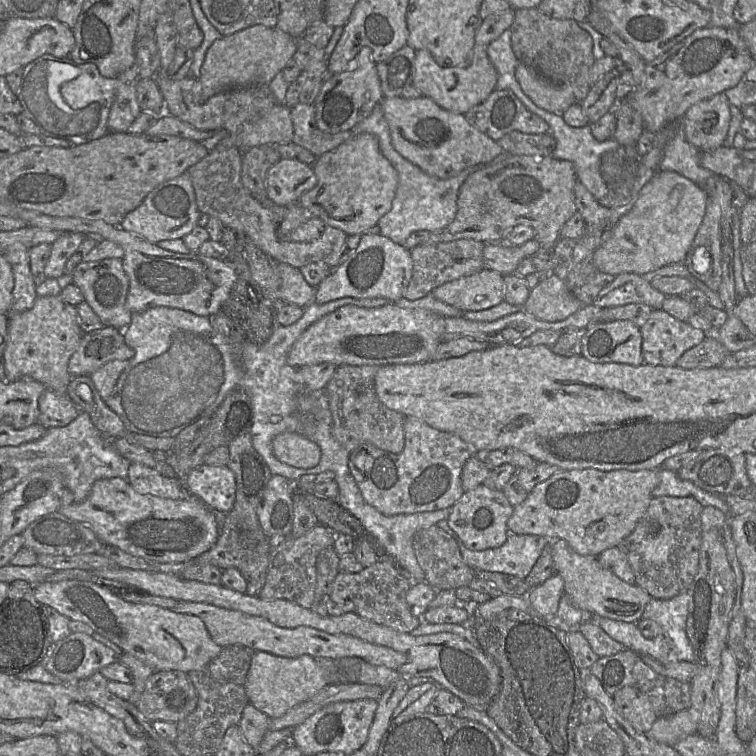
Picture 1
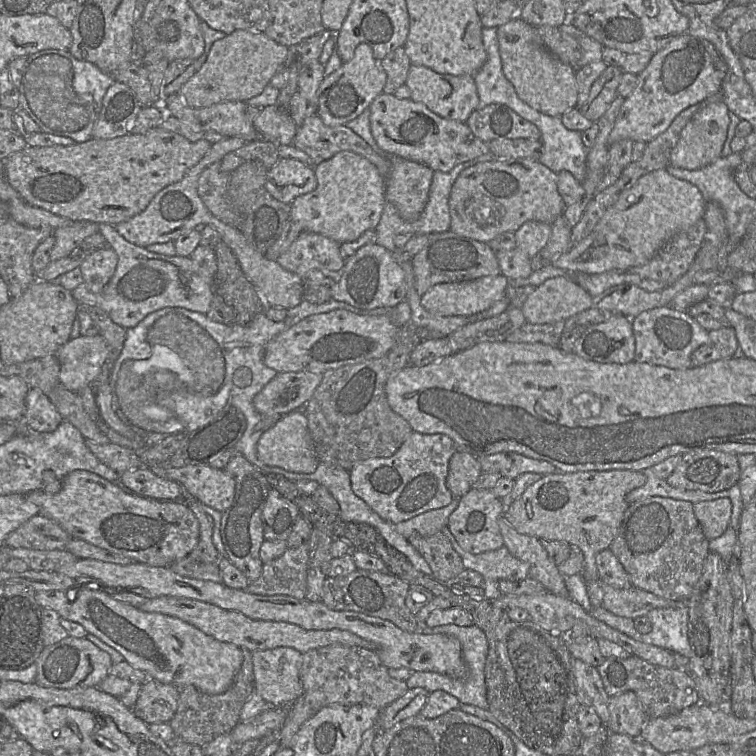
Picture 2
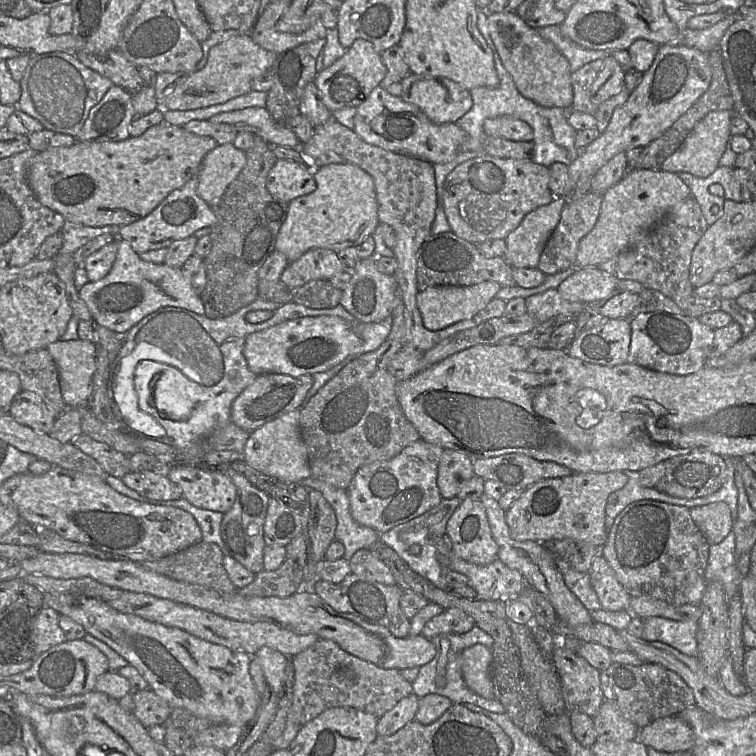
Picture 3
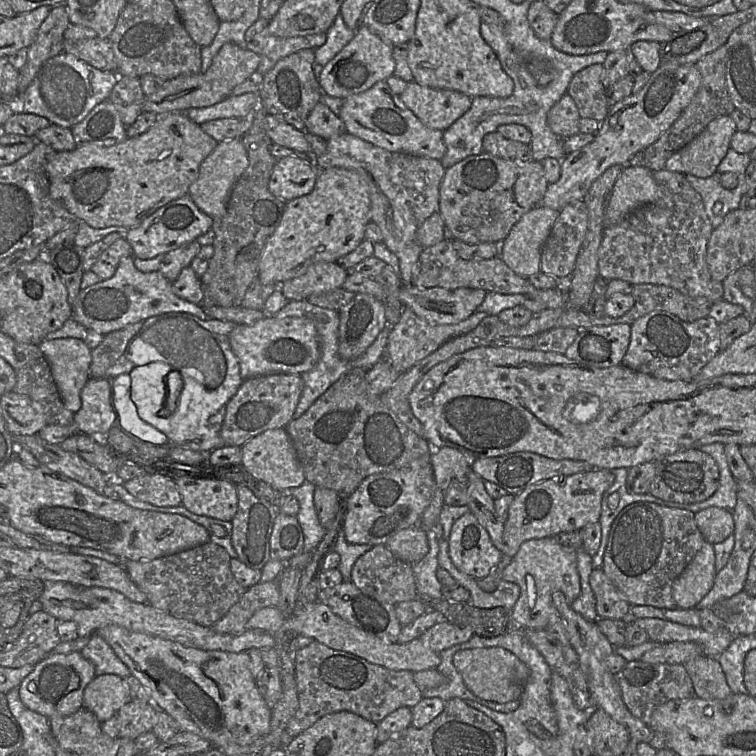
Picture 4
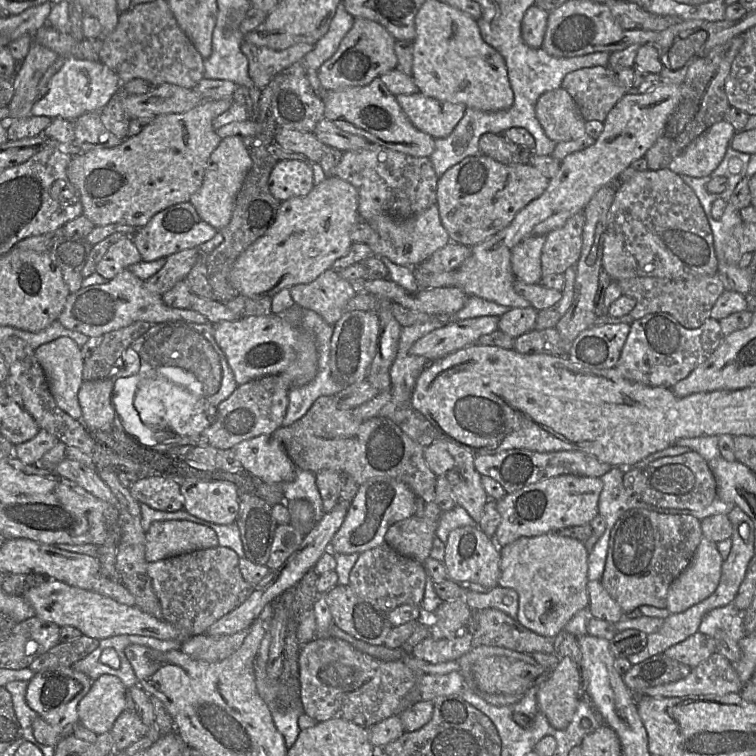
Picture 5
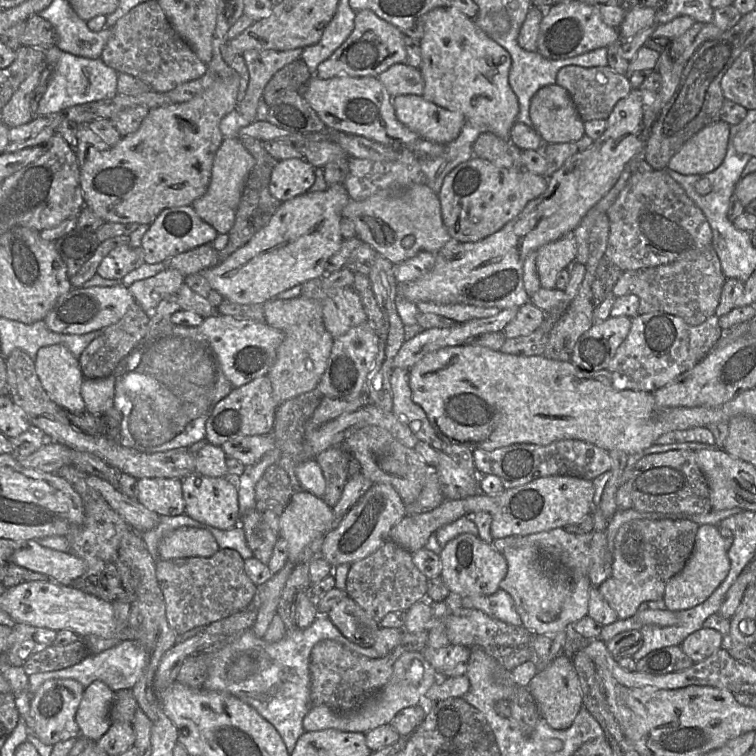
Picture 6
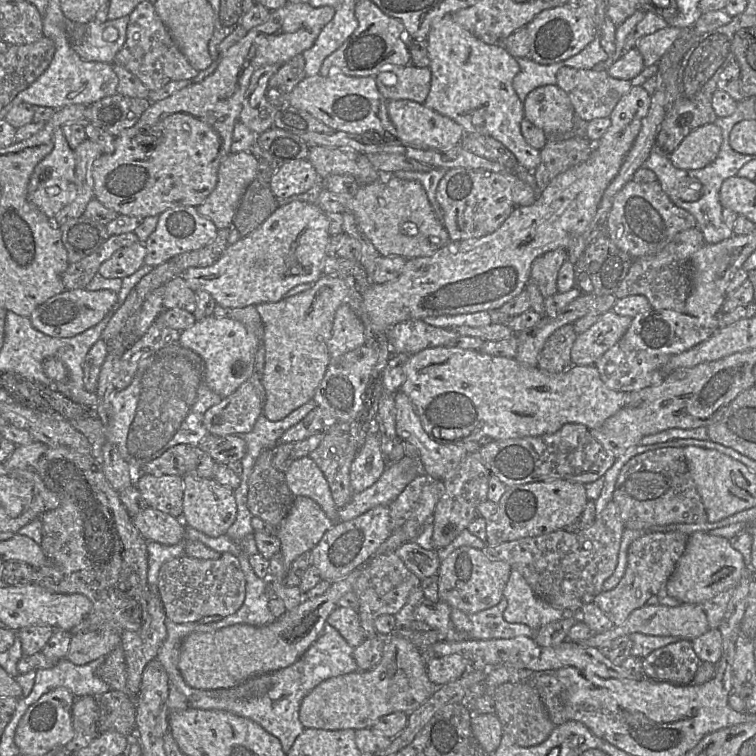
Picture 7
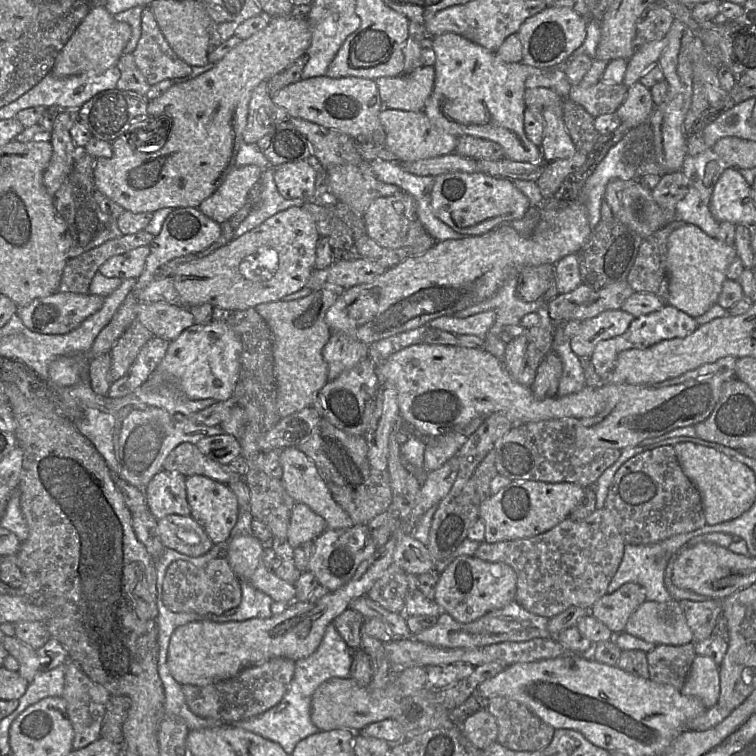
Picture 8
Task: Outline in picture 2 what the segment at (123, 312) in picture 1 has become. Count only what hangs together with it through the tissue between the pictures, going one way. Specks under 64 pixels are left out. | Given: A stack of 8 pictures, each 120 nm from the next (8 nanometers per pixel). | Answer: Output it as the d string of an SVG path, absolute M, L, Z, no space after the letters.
M109 246L95 250L79 267L83 283L91 292L101 293L114 275L117 263L118 256Z

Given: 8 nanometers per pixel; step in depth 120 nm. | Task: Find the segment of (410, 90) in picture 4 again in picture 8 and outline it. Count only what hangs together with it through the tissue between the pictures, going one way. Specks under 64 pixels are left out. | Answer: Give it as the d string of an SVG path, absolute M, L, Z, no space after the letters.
M383 107L379 119L386 135L385 148L395 155L398 163L412 163L455 153L457 137L436 127L424 111L402 111Z

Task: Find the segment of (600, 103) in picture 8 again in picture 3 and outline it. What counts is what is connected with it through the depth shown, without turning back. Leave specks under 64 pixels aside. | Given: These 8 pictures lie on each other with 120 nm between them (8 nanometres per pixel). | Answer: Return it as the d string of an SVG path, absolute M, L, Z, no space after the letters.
M594 60L572 73L572 109L574 111L584 112L592 115L594 115L597 111L598 107L591 100L591 88L603 65L603 60Z

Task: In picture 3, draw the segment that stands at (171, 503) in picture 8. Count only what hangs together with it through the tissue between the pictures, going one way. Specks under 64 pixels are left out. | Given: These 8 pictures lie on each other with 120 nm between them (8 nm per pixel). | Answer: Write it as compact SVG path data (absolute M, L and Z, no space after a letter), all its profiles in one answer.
M129 472L122 480L128 488L149 499L172 501L183 498L182 488L164 472Z

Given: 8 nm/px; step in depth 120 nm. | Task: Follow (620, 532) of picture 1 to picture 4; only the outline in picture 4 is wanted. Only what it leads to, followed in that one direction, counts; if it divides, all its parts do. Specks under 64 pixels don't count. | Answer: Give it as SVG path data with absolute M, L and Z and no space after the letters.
M593 469L565 477L547 479L514 496L504 522L503 555L513 557L523 542L553 537L558 533L581 530L599 522L604 492L615 481L612 471Z

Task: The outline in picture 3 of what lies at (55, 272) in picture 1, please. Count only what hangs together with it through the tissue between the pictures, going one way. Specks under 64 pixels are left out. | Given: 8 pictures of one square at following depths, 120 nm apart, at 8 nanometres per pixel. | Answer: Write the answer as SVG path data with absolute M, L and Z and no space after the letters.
M66 220L61 229L61 233L63 235L63 245L59 250L59 253L63 255L73 255L73 253L81 246L102 234L111 234L118 237L121 227L122 226L118 225L92 227Z

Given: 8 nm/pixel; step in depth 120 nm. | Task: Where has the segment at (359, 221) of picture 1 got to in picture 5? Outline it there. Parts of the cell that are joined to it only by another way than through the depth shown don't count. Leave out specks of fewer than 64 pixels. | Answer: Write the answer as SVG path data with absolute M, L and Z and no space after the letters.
M326 177L303 197L290 198L281 203L277 218L266 233L252 243L235 261L230 272L230 282L238 291L252 299L272 297L284 288L314 281L320 274L330 269L334 261L347 255L352 245L350 231L359 222L359 194L349 182L337 177Z

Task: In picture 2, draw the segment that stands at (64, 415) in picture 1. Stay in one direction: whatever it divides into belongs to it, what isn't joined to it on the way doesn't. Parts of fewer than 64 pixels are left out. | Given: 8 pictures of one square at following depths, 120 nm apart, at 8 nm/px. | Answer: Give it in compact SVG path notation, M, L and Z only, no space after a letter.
M30 388L25 399L26 411L20 422L20 432L49 433L55 431L63 418L40 389Z

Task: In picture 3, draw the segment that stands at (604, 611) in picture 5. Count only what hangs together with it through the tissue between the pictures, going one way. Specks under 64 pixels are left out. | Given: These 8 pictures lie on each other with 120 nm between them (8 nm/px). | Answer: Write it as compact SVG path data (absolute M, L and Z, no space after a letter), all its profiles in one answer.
M601 552L593 558L590 579L603 609L608 611L629 611L632 597L618 581L614 570Z

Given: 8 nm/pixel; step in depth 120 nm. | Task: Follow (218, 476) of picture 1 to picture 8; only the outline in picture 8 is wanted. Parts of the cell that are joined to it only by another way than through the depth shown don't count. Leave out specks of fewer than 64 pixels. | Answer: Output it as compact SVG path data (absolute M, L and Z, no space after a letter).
M203 475L185 479L190 516L215 544L226 545L239 512L236 496L226 484Z

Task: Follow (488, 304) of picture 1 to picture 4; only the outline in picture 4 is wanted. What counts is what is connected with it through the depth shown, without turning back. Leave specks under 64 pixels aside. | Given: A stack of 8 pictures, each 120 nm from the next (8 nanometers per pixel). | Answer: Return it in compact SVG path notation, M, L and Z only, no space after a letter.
M402 285L398 298L403 307L411 308L415 314L430 324L458 324L473 313L482 304L487 292L483 289L458 288L454 290L442 287L417 288L412 285Z

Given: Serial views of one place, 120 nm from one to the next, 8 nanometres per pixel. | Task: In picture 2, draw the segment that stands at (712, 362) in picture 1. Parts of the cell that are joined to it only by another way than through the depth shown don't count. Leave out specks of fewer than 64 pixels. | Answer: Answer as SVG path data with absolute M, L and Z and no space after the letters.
M724 324L715 331L708 331L707 342L691 354L691 366L703 366L738 354L739 343L735 330L731 326Z

